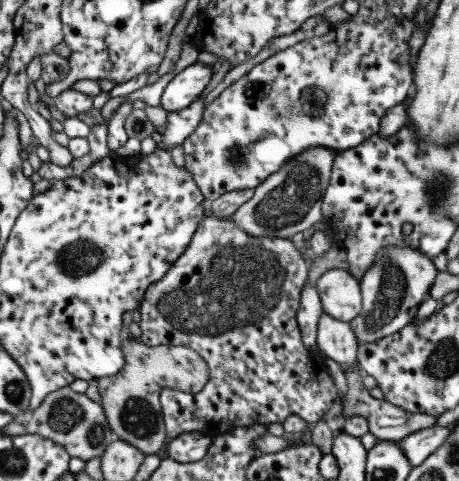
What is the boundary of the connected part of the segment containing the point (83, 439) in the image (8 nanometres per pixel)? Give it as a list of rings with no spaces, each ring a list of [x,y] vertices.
[[[69,386],[48,393],[48,396],[32,411],[32,419],[26,425],[26,432],[52,440],[68,451],[74,458],[84,461],[102,456],[106,448],[119,440],[108,425],[104,407],[92,401],[86,393],[74,392]]]

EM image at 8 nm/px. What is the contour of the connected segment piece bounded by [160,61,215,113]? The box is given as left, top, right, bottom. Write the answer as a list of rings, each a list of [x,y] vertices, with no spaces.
[[[198,61],[187,66],[164,87],[160,106],[169,113],[188,107],[206,88],[214,72],[212,65]]]

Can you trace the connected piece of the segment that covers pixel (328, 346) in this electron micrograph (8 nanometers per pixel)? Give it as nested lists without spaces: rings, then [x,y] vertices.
[[[323,312],[318,322],[317,342],[320,352],[338,363],[341,369],[360,370],[358,361],[360,345],[348,322],[334,319]]]

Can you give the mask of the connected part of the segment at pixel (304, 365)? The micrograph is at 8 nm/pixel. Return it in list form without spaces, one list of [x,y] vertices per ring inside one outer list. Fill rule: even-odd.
[[[216,216],[204,218],[198,226],[196,232],[192,236],[188,244],[188,248],[184,250],[184,254],[180,254],[176,258],[176,262],[172,262],[170,270],[158,282],[152,282],[148,286],[148,290],[144,292],[144,299],[140,306],[140,329],[142,336],[138,340],[145,346],[186,346],[188,349],[196,350],[200,353],[201,358],[209,367],[209,382],[204,388],[196,394],[190,392],[182,392],[174,388],[163,388],[159,392],[159,401],[162,407],[162,416],[164,426],[167,429],[166,435],[168,440],[172,440],[187,432],[200,432],[211,440],[222,432],[232,432],[236,427],[247,427],[254,424],[282,424],[288,416],[296,415],[304,418],[309,423],[317,422],[320,418],[329,420],[342,416],[343,402],[338,397],[338,389],[334,380],[330,377],[328,370],[320,355],[313,353],[310,349],[303,346],[299,325],[297,324],[298,310],[302,297],[302,288],[308,278],[308,266],[302,254],[294,246],[291,239],[288,238],[258,238],[250,234],[246,234],[244,230],[236,226],[232,220],[225,220]]]

